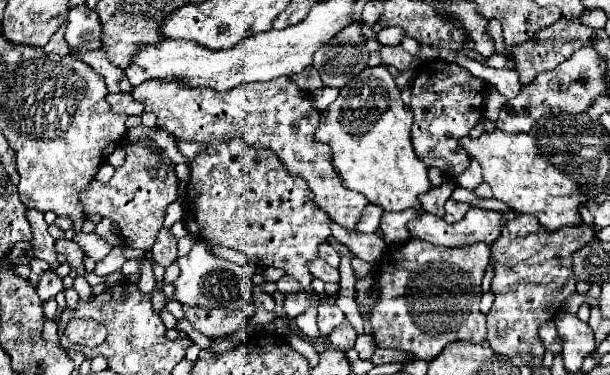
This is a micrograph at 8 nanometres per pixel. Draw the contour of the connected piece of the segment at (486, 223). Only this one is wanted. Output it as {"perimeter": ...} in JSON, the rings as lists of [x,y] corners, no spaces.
{"perimeter":[[[426,213],[422,219],[410,223],[410,235],[444,247],[462,247],[478,241],[490,245],[500,235],[502,217],[504,215],[464,215],[458,223],[448,225],[442,217]]]}

